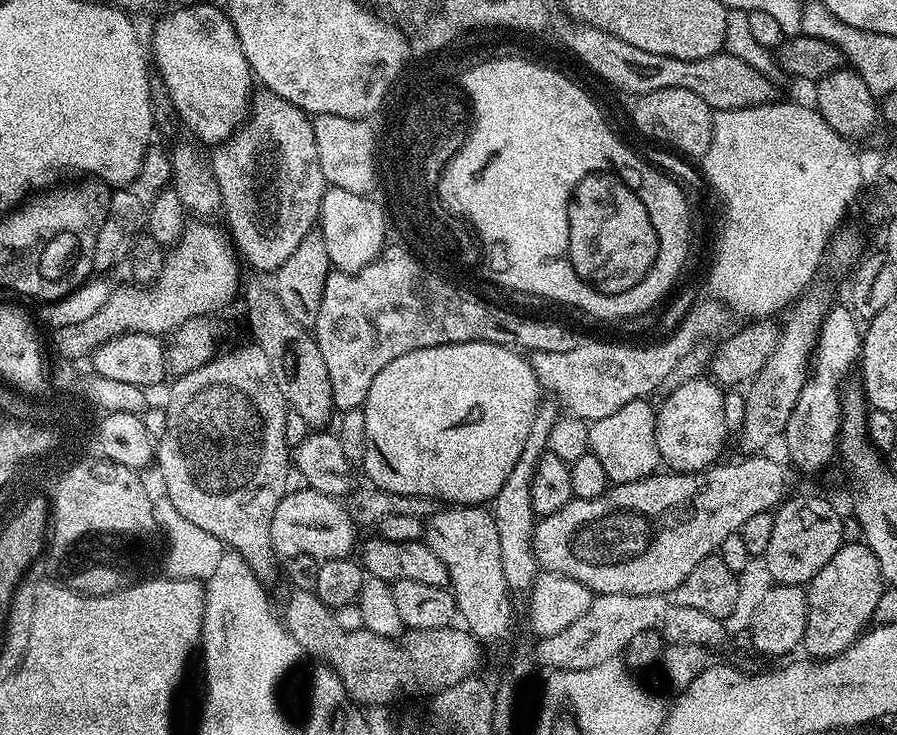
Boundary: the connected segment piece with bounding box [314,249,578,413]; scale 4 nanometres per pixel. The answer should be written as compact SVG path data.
M384 249L374 262L370 262L357 272L329 271L320 289L318 303L320 305L317 308L315 305L314 308L314 316L316 312L314 335L317 346L322 350L322 359L326 362L326 374L330 376L333 405L341 413L363 405L370 390L370 382L374 382L382 366L390 366L394 358L402 358L402 354L410 354L414 350L443 344L486 342L503 344L506 348L523 350L531 354L542 350L551 352L570 350L578 343L578 336L564 324L555 324L547 318L541 318L536 324L528 324L523 320L517 320L516 317L495 312L483 304L476 303L475 300L447 294L439 283L426 278L420 268L400 251Z

